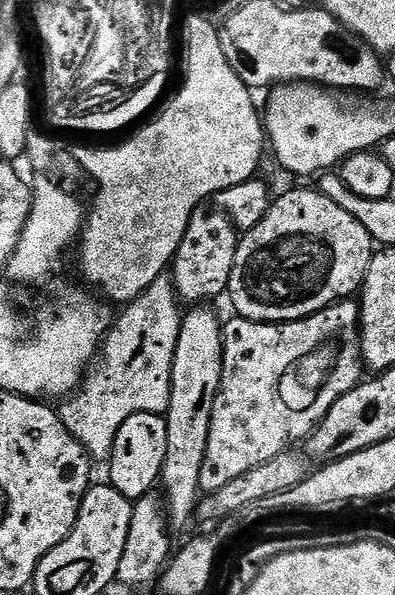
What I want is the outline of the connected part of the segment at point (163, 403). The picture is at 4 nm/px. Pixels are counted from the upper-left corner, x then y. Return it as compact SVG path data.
M167 273L159 275L157 281L149 285L149 289L145 289L135 300L126 304L120 310L123 311L120 315L118 312L101 344L97 362L88 370L78 390L62 400L58 413L65 429L69 429L69 433L73 433L78 443L87 449L88 456L92 460L110 460L117 429L121 429L121 425L125 425L125 421L129 421L133 413L138 411L166 413L169 409L173 353L177 353L177 337L181 333L184 317L184 312L179 311L179 307L181 308L181 300L175 292L174 279Z

